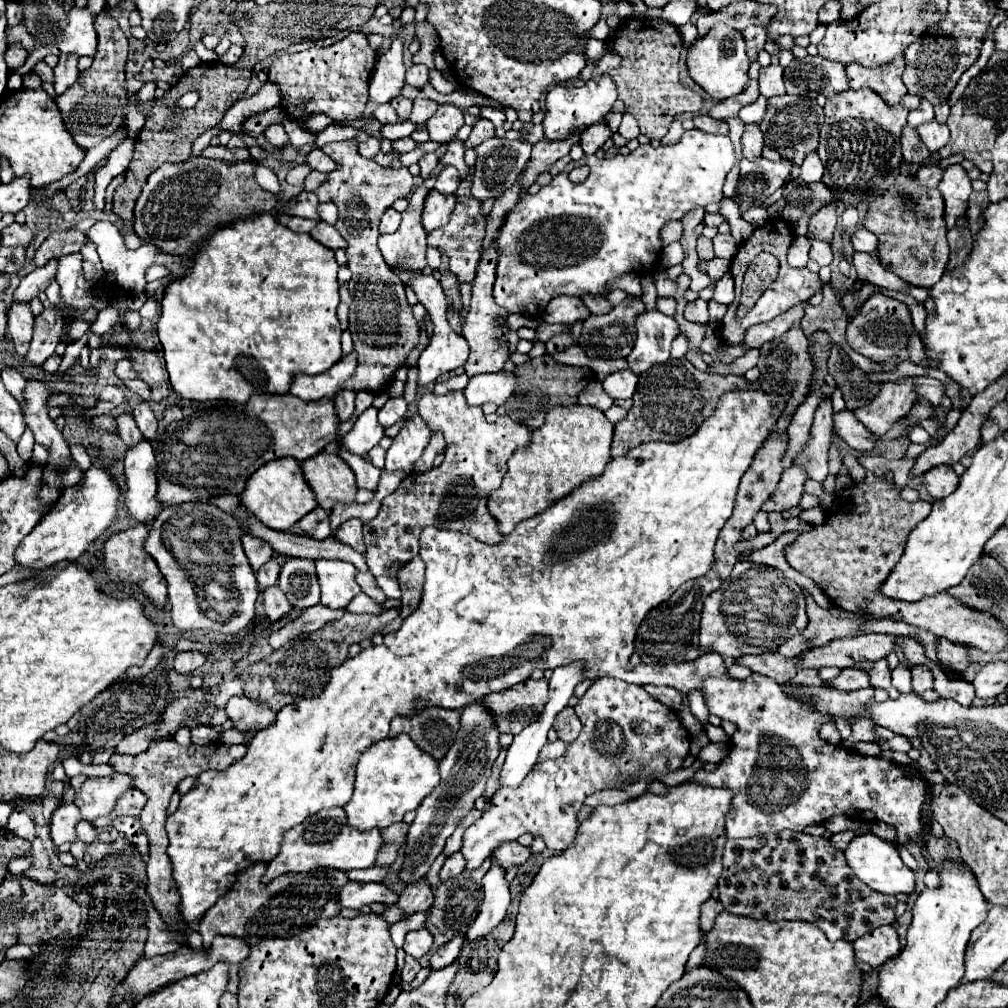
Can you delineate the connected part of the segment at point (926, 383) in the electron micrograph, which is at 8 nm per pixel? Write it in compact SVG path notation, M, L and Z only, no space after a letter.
M920 376L916 380L916 392L918 392L918 398L934 400L936 404L940 404L942 398L946 398L946 384L940 380L934 380L934 378Z

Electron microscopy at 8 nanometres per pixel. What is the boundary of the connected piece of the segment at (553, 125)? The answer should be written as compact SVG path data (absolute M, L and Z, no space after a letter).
M604 72L596 78L590 78L584 86L572 86L572 88L554 86L546 94L546 106L548 108L546 108L546 118L542 122L544 136L552 138L552 140L562 140L576 128L596 124L600 118L604 118L612 110L616 98L618 98L618 90L616 90L616 84L612 82L608 72Z

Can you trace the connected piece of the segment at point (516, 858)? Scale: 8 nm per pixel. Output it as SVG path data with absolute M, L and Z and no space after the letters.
M510 840L510 842L504 842L504 844L500 844L496 850L494 850L494 854L492 854L492 858L494 858L494 862L498 862L502 868L512 868L512 866L520 866L520 864L524 864L528 858L530 858L530 846L522 846L516 840Z

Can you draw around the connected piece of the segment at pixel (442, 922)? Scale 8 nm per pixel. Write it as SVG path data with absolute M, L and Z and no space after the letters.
M484 860L482 866L472 874L472 872L462 872L452 880L446 880L440 884L438 892L434 894L434 906L432 912L426 920L426 928L434 934L434 944L442 946L446 942L450 942L452 938L456 938L456 934L464 936L468 932L468 926L474 922L478 910L480 910L480 902L482 902L482 878L488 872L488 868L492 866L492 860Z

